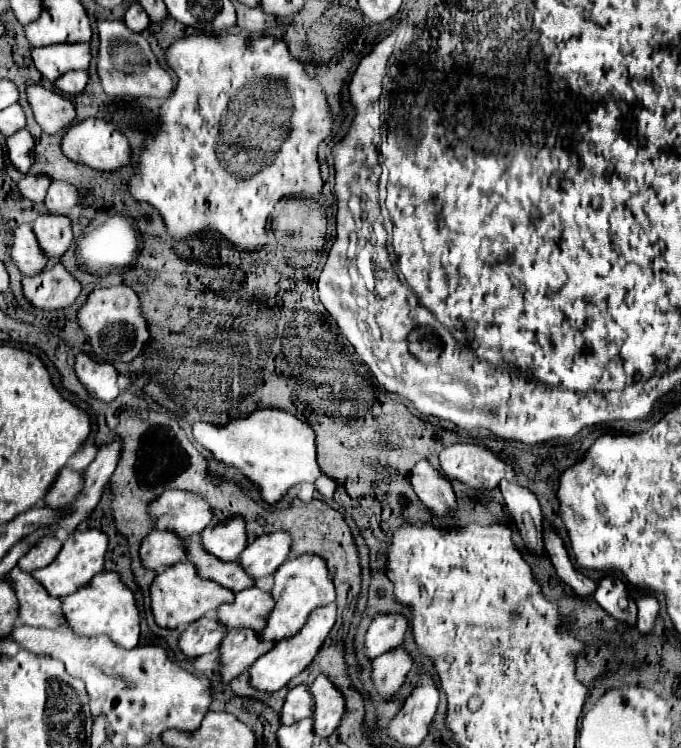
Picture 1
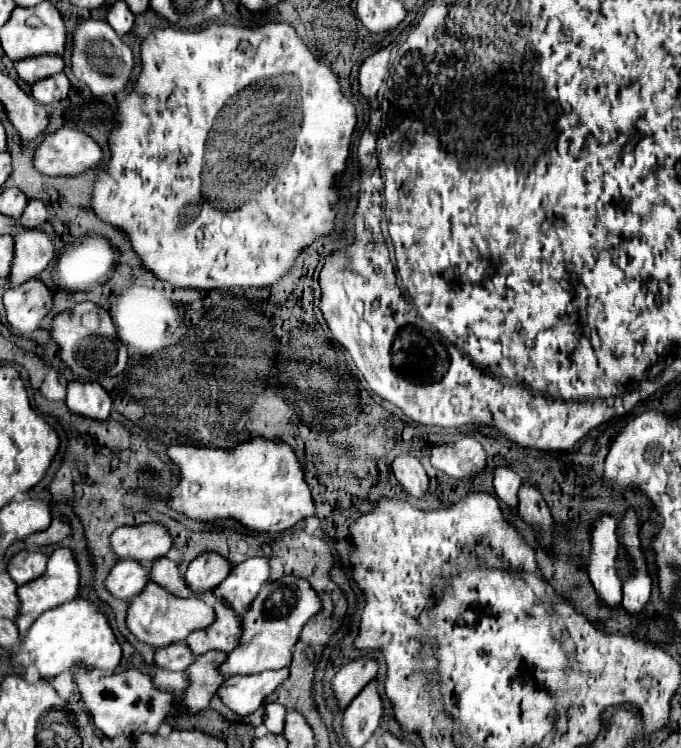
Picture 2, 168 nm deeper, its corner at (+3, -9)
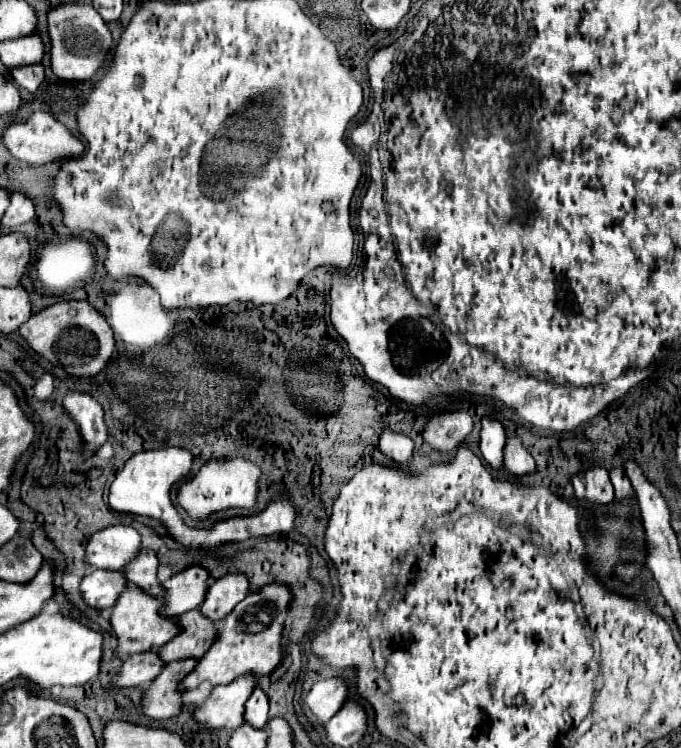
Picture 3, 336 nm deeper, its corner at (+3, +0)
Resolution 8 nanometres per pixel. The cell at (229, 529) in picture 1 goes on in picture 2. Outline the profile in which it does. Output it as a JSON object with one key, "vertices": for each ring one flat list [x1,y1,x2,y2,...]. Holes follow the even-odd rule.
{"vertices":[[203,553,195,561,189,563,183,579,193,593,213,591,223,577,231,571,231,565,217,553]]}

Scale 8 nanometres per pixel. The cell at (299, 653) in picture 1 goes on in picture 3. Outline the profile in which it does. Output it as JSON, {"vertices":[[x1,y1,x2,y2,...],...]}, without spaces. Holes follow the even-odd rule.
{"vertices":[[239,676,227,686,215,686,211,698,197,708,195,720,205,728,235,730,243,724,243,704,257,686,257,676]]}

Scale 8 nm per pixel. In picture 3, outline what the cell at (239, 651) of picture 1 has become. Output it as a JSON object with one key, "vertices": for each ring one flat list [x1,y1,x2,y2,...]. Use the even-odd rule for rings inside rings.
{"vertices":[[177,660,163,668,143,698,143,714,153,720,175,718,183,708,183,678,199,660]]}

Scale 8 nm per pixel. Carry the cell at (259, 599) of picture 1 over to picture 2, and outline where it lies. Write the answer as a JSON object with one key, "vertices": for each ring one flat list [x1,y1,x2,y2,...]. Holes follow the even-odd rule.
{"vertices":[[219,601,213,603,215,621,201,631,191,633,185,643,193,655,203,655,207,651,223,651,231,653,235,649,235,641,239,641,239,617,231,613,231,609,223,609]]}

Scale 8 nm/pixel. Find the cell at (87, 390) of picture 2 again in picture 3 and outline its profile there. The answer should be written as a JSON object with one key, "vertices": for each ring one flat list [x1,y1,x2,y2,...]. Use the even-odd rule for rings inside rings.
{"vertices":[[69,392,63,398,63,408,79,424,85,444,85,458,107,442,107,426,103,406,89,392]]}

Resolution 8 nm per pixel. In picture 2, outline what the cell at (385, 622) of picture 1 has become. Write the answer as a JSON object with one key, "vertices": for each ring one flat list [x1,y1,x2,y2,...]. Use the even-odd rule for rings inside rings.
{"vertices":[[369,657,355,659,339,669,339,673,331,679,331,689,337,699,339,709,345,709,349,701,359,695,359,691,377,675,377,663]]}

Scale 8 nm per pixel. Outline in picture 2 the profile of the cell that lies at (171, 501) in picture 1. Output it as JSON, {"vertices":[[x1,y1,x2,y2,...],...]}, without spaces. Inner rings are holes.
{"vertices":[[157,523,119,527,111,535,111,549,117,555,117,559,153,563,171,549,171,537]]}

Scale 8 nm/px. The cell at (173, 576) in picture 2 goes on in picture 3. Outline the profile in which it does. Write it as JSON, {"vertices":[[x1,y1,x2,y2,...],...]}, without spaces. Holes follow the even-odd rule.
{"vertices":[[143,548,139,552,139,556,131,564,127,564,127,568,123,568,123,570,125,570,129,584,135,584,135,586,143,588,147,594,161,598,163,586,157,580,157,568,159,568,157,552]]}

